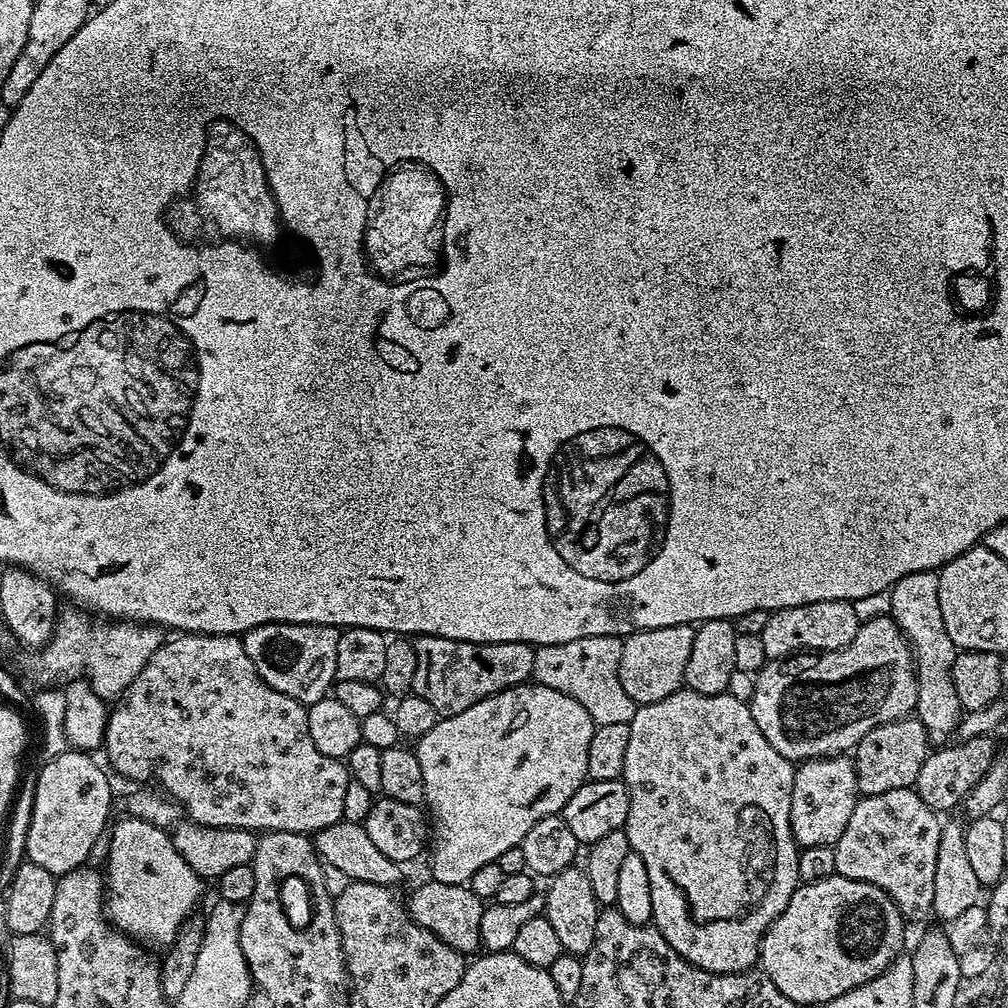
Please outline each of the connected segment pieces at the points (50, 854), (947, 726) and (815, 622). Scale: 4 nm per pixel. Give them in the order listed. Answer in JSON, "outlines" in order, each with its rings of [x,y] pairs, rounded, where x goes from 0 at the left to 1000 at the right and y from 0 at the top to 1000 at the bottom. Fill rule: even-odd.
{"outlines":[[[[66,744],[62,748],[58,748],[57,751],[52,753],[45,753],[40,762],[40,767],[35,767],[36,784],[33,788],[33,806],[29,815],[29,825],[26,827],[25,846],[26,852],[30,855],[38,855],[38,859],[43,859],[44,862],[50,863],[50,867],[54,867],[58,871],[64,869],[65,866],[71,865],[74,861],[82,861],[88,856],[91,848],[91,840],[93,835],[97,834],[97,829],[101,827],[108,820],[109,813],[107,809],[110,808],[111,802],[111,778],[107,775],[108,767],[98,762],[97,759],[91,755],[92,751],[86,746],[76,746],[74,744]]],[[[932,566],[912,567],[899,569],[899,573],[886,579],[883,584],[883,610],[895,625],[905,645],[905,658],[909,664],[908,713],[915,716],[926,739],[937,740],[945,733],[954,703],[944,672],[944,662],[950,644],[946,637],[942,637],[942,629],[938,629],[938,617],[935,617],[935,605],[931,601],[932,572]]],[[[816,595],[800,601],[774,603],[763,610],[760,625],[754,627],[756,641],[763,655],[777,655],[779,651],[805,645],[807,648],[826,647],[842,639],[851,629],[854,615],[847,609],[845,597],[840,595]]]]}

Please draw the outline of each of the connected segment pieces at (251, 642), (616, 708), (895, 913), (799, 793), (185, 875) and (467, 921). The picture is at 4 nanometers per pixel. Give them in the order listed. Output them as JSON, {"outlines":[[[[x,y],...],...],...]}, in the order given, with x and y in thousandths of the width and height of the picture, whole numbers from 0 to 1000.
{"outlines":[[[[268,617],[252,621],[252,625],[241,628],[240,634],[252,665],[272,685],[292,692],[300,699],[322,693],[333,675],[335,657],[335,633],[338,624],[322,619],[289,619]]],[[[586,630],[585,633],[569,634],[568,637],[535,640],[530,651],[529,676],[564,688],[581,701],[593,720],[623,718],[633,700],[617,683],[613,673],[617,639],[618,634],[613,631]]],[[[821,869],[818,873],[813,873],[807,877],[794,877],[791,880],[780,899],[780,903],[776,903],[776,907],[772,907],[772,911],[759,923],[758,934],[754,937],[752,956],[758,967],[764,970],[764,974],[768,974],[768,978],[772,978],[772,982],[776,982],[776,986],[780,986],[780,990],[787,992],[791,998],[798,998],[798,996],[816,998],[819,994],[839,986],[839,982],[847,982],[851,978],[871,970],[871,966],[880,962],[889,953],[890,948],[894,947],[896,940],[893,939],[897,937],[897,920],[899,920],[899,914],[896,905],[874,881],[863,875],[851,875],[838,869]]],[[[840,749],[797,755],[790,762],[784,792],[784,819],[791,838],[795,842],[827,839],[847,808],[850,793],[849,760]]],[[[124,809],[110,818],[109,839],[105,860],[107,866],[102,866],[103,874],[103,903],[106,912],[113,918],[115,924],[123,926],[132,934],[143,938],[160,937],[166,938],[173,935],[179,918],[195,904],[194,896],[198,893],[198,877],[200,871],[188,859],[185,859],[185,851],[177,847],[170,828],[158,821],[158,816],[138,813],[136,811]]],[[[428,871],[418,881],[413,881],[403,893],[405,906],[415,919],[430,925],[438,935],[442,935],[457,946],[472,946],[477,943],[476,924],[478,923],[478,907],[482,897],[475,889],[471,889],[463,877],[443,877]]]]}

